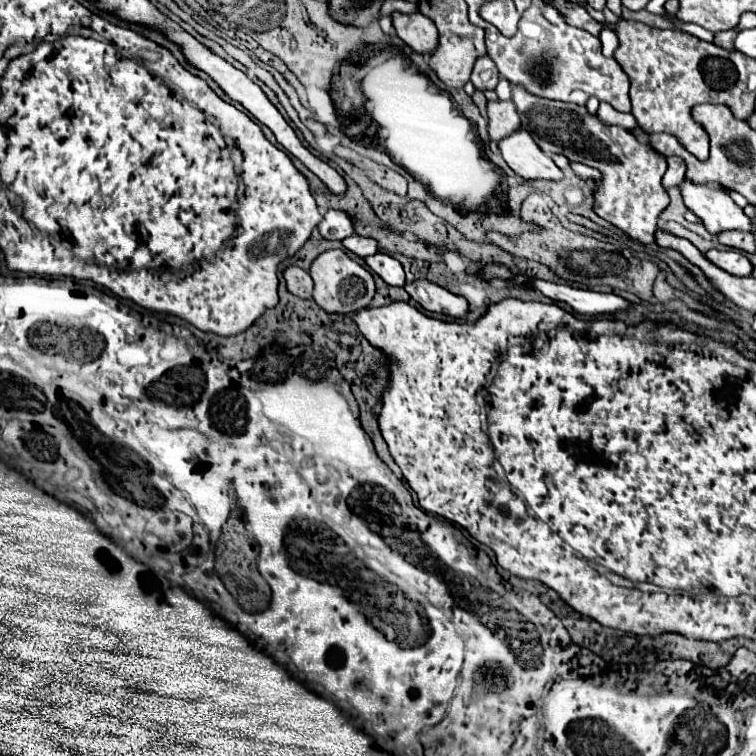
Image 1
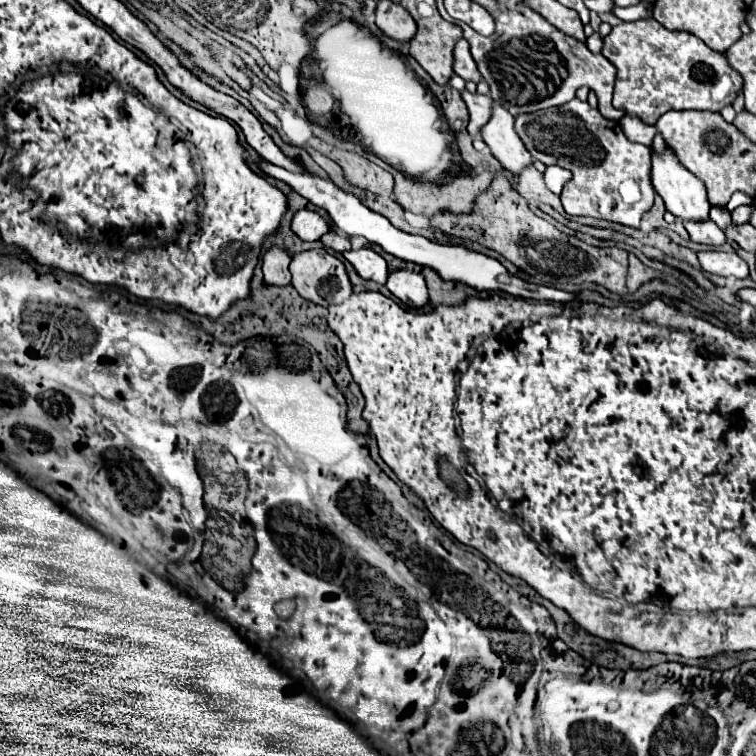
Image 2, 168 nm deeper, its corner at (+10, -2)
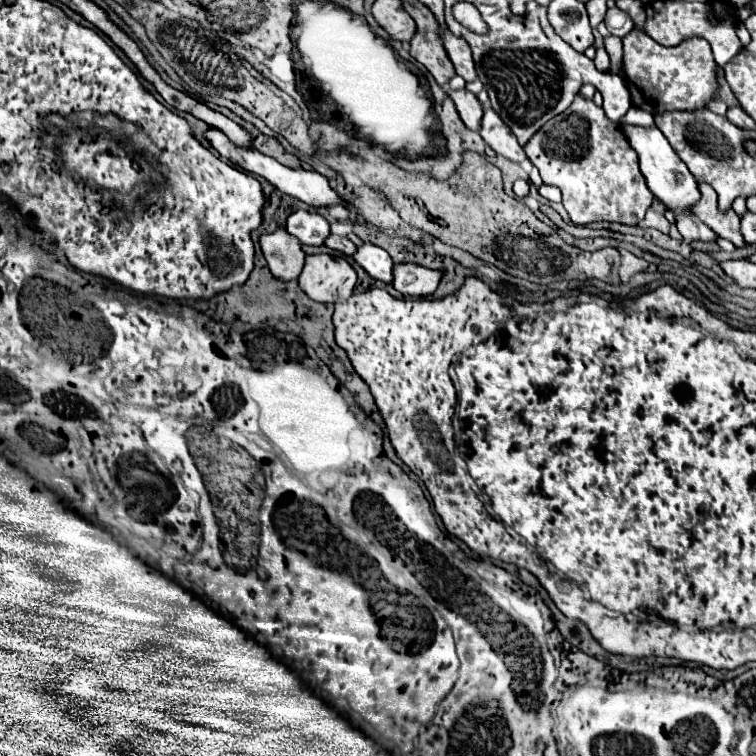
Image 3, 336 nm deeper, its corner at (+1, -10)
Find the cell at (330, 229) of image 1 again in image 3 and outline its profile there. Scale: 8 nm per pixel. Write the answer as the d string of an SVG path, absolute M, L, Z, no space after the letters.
M294 211L288 217L286 229L302 245L324 245L326 237L330 235L328 221L312 211Z

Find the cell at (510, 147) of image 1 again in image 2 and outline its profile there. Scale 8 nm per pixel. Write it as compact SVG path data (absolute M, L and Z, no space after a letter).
M493 103L491 119L489 123L483 125L481 135L483 135L483 141L489 145L491 153L501 161L501 165L507 171L519 175L521 169L531 165L533 157L521 143L519 135L515 133L513 117L499 103Z

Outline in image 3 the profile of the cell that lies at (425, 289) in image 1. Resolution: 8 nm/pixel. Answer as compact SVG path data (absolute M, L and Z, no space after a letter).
M394 265L394 289L410 297L430 297L442 279L440 271L432 271L420 265Z

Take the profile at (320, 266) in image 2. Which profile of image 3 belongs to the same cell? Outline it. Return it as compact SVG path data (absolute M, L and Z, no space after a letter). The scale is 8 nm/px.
M308 255L298 285L312 301L342 303L352 295L356 271L344 257Z

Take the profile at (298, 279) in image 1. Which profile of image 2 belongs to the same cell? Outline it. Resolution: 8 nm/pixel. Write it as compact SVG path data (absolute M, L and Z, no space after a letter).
M271 247L263 255L263 277L269 285L289 285L291 283L291 273L289 273L289 263L291 257L285 249L281 247Z

